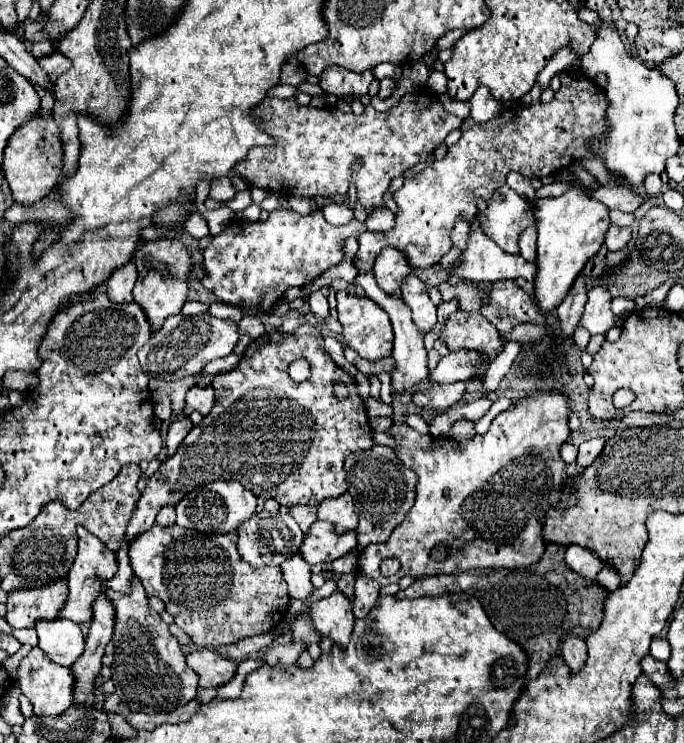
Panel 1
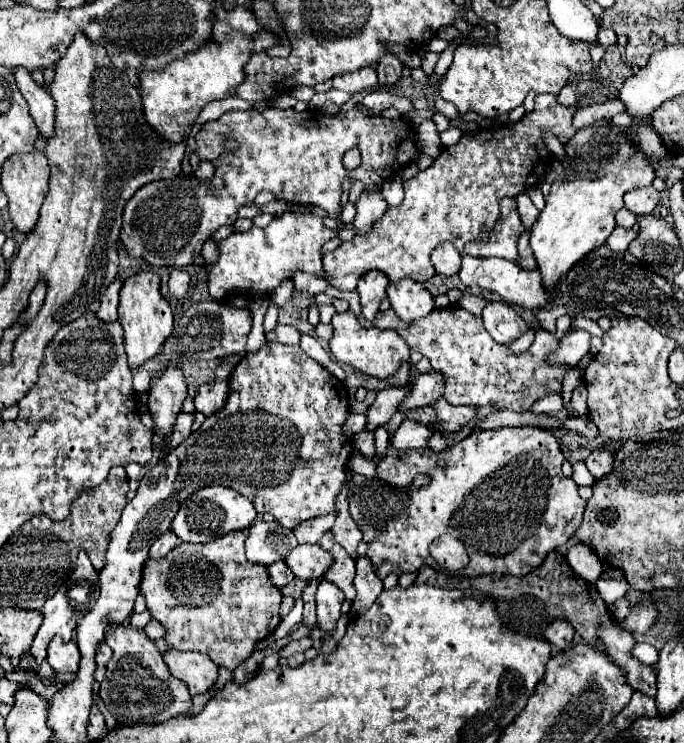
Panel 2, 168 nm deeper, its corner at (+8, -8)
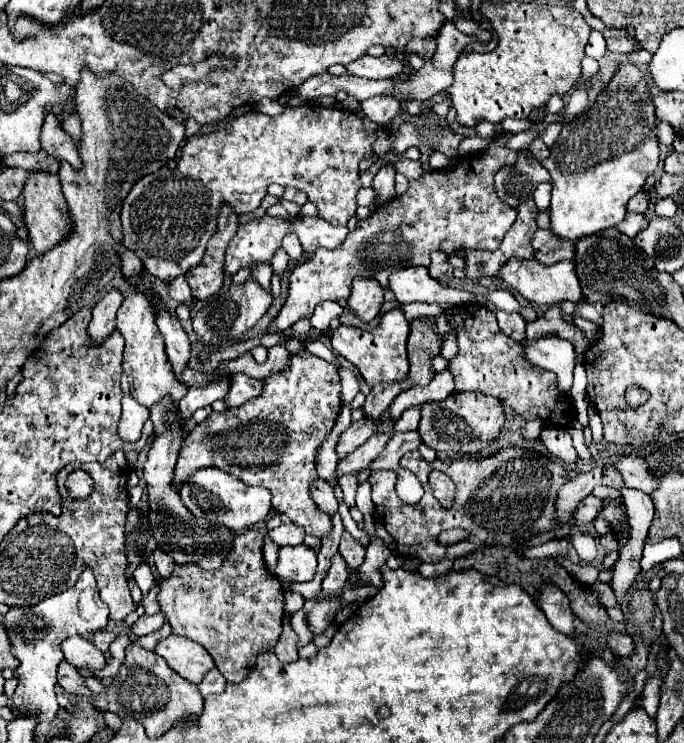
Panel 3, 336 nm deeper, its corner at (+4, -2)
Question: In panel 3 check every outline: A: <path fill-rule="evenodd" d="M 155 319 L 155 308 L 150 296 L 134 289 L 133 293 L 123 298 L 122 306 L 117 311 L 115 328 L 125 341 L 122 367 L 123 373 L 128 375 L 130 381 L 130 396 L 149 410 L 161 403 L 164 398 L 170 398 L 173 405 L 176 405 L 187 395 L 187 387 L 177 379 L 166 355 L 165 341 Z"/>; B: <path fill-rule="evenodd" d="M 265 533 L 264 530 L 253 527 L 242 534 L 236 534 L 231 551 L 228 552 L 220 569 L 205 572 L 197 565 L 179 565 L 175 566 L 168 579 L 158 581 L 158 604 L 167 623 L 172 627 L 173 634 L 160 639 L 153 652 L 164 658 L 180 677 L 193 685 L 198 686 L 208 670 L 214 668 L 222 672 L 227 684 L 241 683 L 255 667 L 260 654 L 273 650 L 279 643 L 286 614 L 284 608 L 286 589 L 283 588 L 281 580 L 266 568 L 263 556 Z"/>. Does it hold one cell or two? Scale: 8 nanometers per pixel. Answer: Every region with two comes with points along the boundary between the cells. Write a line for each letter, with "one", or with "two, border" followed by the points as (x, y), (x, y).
A: one
B: two, border (173, 634), (185, 636), (197, 642), (208, 653), (215, 667)

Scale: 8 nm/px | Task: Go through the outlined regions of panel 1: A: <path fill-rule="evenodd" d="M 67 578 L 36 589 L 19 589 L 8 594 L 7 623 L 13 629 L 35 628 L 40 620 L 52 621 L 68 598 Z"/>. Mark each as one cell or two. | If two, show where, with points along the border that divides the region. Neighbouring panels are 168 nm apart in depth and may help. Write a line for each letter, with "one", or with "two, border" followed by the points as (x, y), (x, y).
A: one

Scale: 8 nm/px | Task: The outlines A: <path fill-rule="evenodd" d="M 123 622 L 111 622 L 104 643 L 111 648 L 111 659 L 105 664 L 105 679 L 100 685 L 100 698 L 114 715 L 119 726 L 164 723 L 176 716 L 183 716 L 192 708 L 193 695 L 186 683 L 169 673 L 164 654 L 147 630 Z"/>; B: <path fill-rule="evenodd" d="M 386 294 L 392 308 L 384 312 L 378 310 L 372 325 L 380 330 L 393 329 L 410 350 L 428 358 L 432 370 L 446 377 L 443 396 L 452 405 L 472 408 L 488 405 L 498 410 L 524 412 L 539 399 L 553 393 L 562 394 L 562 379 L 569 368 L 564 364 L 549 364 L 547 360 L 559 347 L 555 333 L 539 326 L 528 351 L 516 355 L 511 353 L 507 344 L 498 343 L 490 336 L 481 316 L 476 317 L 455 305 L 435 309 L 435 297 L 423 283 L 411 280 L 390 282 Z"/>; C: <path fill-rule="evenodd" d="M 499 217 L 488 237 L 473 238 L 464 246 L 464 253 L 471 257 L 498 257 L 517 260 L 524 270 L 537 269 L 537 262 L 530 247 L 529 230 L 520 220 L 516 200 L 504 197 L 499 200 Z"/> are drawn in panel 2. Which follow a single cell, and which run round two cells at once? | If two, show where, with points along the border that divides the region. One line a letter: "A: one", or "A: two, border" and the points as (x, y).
A: one
B: two, border (392, 308), (392, 311), (406, 323), (417, 322), (434, 309)
C: two, border (524, 229), (516, 242), (517, 259)

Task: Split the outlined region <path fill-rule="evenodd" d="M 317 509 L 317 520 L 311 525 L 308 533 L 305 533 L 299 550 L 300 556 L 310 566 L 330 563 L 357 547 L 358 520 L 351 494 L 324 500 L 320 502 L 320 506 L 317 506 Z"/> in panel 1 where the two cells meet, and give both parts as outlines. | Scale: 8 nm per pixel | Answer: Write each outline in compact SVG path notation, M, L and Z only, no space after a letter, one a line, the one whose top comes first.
M351 494L324 500L317 509L317 520L332 523L336 534L357 532L358 520Z
M316 520L305 533L300 556L310 566L330 563L357 547L357 532L336 534L332 523Z

